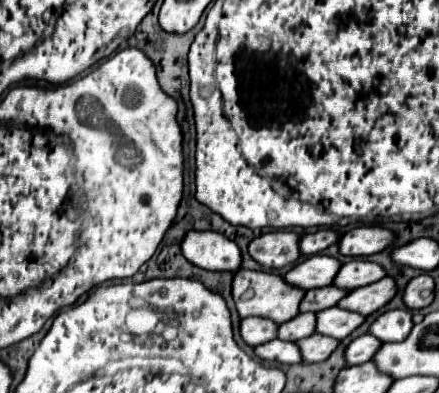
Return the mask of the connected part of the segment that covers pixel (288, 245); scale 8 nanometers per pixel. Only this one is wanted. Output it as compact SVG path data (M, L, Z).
M291 231L265 233L249 243L249 255L263 267L281 269L299 259L299 235Z

